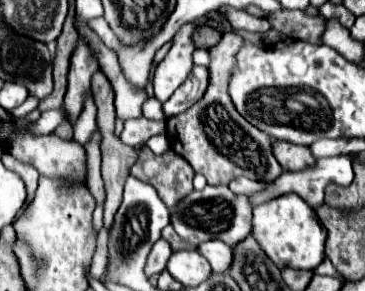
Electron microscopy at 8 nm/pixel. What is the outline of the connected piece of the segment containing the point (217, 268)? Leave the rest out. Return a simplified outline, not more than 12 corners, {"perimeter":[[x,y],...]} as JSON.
{"perimeter":[[218,239],[198,249],[214,273],[226,273],[234,259],[234,249]]}

